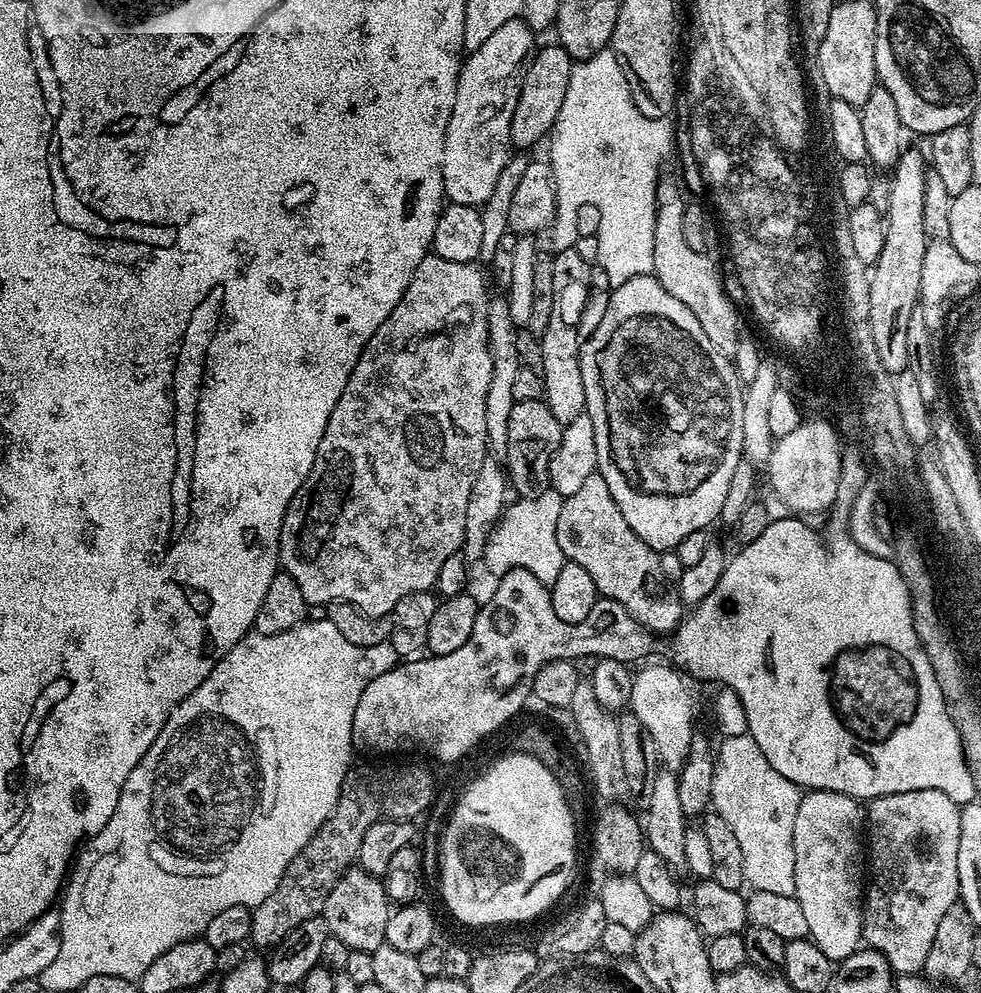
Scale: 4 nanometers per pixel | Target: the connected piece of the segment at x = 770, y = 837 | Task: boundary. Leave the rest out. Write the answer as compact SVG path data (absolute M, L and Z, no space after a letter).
M750 735L738 738L723 738L719 741L720 749L715 749L715 772L711 807L730 825L742 850L744 863L744 879L752 890L766 890L770 894L786 894L795 896L794 886L794 817L798 814L798 806L802 795L801 788L790 778L782 778L770 762L766 762L766 754L758 750L758 742Z

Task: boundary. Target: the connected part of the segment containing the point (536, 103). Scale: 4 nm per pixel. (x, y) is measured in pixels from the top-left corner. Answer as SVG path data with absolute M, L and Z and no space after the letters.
M552 42L549 48L544 48L539 52L540 49L529 59L525 67L524 81L518 94L518 106L514 106L514 118L510 126L513 145L520 150L534 147L540 139L543 141L551 133L554 122L558 118L558 110L562 110L562 102L566 99L566 86L570 86L570 74L574 61L568 51L560 47L559 43Z

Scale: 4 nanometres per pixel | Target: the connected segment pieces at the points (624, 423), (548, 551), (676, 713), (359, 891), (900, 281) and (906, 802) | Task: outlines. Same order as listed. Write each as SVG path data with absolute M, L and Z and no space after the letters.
M639 276L638 278L630 278L630 282L622 282L622 286L611 289L612 297L608 300L608 305L604 308L604 313L600 316L600 321L596 324L596 329L580 345L580 365L582 366L582 386L586 386L586 415L590 418L590 422L594 422L594 446L596 447L596 467L602 474L602 478L606 478L606 486L610 486L610 494L614 494L614 502L618 502L618 510L622 510L622 514L626 517L626 522L630 522L630 530L634 530L634 534L638 534L638 538L642 538L642 542L646 542L646 546L655 548L657 552L666 552L675 550L682 542L682 538L686 538L686 534L694 534L701 530L711 529L711 524L716 524L720 519L720 511L722 510L722 502L725 501L726 490L730 487L730 478L733 477L735 467L738 460L743 457L742 450L742 398L744 397L740 380L736 377L736 370L732 366L732 361L727 356L718 354L718 350L714 350L714 345L710 343L710 338L706 338L706 333L702 331L702 326L698 326L698 318L694 318L694 314L690 314L690 310L686 310L686 306L682 306L682 302L678 302L678 298L674 298L674 294L670 294L670 290L666 290L666 286L662 286L662 282L658 282L655 276Z
M551 486L538 494L538 498L513 499L490 534L484 551L483 567L499 570L525 568L534 574L534 578L538 578L538 582L550 586L566 563L562 546L558 546L558 514L562 514L563 501L564 497L559 496Z
M645 663L641 672L637 671L632 678L630 690L630 710L642 722L646 734L656 747L657 761L667 771L676 774L684 764L691 749L694 735L692 729L692 696L688 693L689 681L671 663Z
M353 866L337 882L334 890L330 890L330 898L326 898L322 915L329 933L339 942L344 942L351 951L371 953L378 950L378 946L385 944L386 922L390 905L388 905L388 892L384 889L384 883L385 881L381 877L371 876L365 868Z
M912 146L905 147L900 154L900 161L890 172L888 186L888 210L884 233L886 242L882 242L882 254L871 269L869 278L869 330L872 332L874 346L876 347L876 360L889 374L905 371L910 361L906 350L906 330L908 329L909 313L904 312L904 299L907 296L919 297L920 283L922 282L922 258L926 258L929 246L928 235L922 226L922 198L924 197L924 174L926 171L926 156Z
M910 790L878 796L866 808L866 848L876 852L876 864L884 871L884 892L888 896L867 897L864 905L863 943L882 953L896 974L916 974L923 969L930 942L942 922L942 914L960 898L958 886L958 830L960 808L942 790Z

